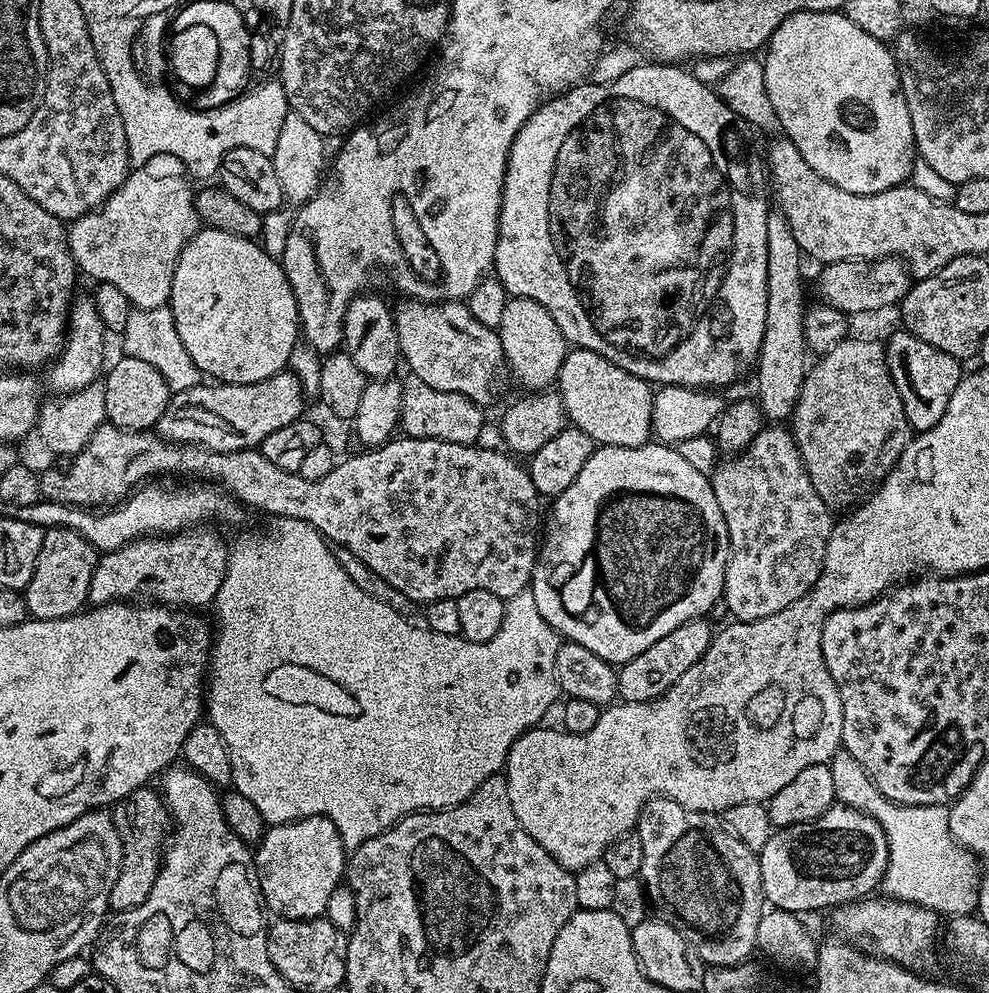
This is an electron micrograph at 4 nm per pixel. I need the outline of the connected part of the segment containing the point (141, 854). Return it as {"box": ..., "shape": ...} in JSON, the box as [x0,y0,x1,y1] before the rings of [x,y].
{"box":[110,786,170,913],"shape":[[[145,786],[116,801],[111,814],[114,826],[124,843],[118,882],[114,882],[114,890],[110,894],[111,911],[118,913],[142,906],[150,890],[154,890],[156,875],[160,872],[162,863],[162,853],[170,836],[170,813],[163,795],[157,789],[155,792],[152,786]]]}

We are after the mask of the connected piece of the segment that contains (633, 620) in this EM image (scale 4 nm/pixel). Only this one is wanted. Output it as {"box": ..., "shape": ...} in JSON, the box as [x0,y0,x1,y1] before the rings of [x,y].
{"box":[530,442,728,666],"shape":[[[649,442],[641,448],[623,448],[613,444],[597,447],[586,466],[582,466],[582,474],[570,482],[562,495],[551,501],[552,517],[546,520],[546,531],[538,548],[536,568],[532,572],[530,585],[534,602],[538,602],[538,614],[542,614],[545,622],[565,641],[586,646],[586,650],[598,654],[598,658],[607,660],[613,666],[634,659],[654,646],[654,642],[666,638],[666,634],[678,630],[678,626],[707,617],[724,595],[724,571],[728,565],[726,518],[718,506],[718,498],[714,498],[711,479],[707,475],[703,476],[680,452],[683,451],[659,442]]]}

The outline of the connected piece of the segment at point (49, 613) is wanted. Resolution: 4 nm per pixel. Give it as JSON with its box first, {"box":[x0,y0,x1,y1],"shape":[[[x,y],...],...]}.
{"box":[23,528,98,620],"shape":[[[49,528],[42,538],[42,550],[38,550],[38,566],[34,566],[34,578],[23,589],[28,614],[34,620],[57,620],[75,616],[88,604],[90,578],[98,559],[95,548],[69,528]]]}

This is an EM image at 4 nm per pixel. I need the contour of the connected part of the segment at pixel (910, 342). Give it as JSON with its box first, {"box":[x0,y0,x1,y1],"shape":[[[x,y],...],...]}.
{"box":[886,331,962,434],"shape":[[[899,331],[886,340],[888,369],[902,398],[908,425],[912,427],[913,433],[919,434],[933,428],[938,418],[946,414],[950,394],[954,394],[962,375],[962,364],[950,354],[930,346],[930,342],[922,342],[922,338],[913,336],[911,332]]]}

